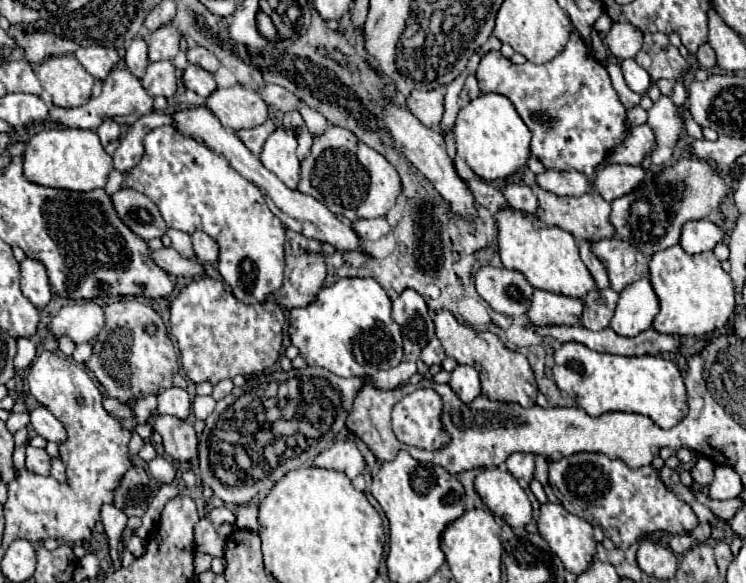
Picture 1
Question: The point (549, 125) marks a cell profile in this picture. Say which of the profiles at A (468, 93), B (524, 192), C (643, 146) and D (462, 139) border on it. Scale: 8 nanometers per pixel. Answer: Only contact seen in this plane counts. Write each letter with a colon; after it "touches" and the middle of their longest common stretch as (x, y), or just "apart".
A: touches (477, 83)
B: apart
C: touches (618, 143)
D: touches (517, 113)

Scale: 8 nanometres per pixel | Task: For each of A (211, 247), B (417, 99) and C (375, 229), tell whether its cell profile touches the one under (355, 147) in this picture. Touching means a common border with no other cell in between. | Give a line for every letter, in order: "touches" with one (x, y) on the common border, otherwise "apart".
A: apart
B: apart
C: touches (368, 219)

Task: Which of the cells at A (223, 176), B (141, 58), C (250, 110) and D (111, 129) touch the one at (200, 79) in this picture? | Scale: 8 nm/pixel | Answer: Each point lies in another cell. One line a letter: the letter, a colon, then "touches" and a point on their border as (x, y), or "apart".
A: apart
B: apart
C: touches (211, 92)
D: apart

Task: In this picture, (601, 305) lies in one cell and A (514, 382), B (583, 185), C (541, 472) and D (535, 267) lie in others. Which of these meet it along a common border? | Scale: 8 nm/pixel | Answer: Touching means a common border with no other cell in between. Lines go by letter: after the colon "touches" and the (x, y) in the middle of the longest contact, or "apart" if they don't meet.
A: apart
B: apart
C: apart
D: touches (587, 292)

